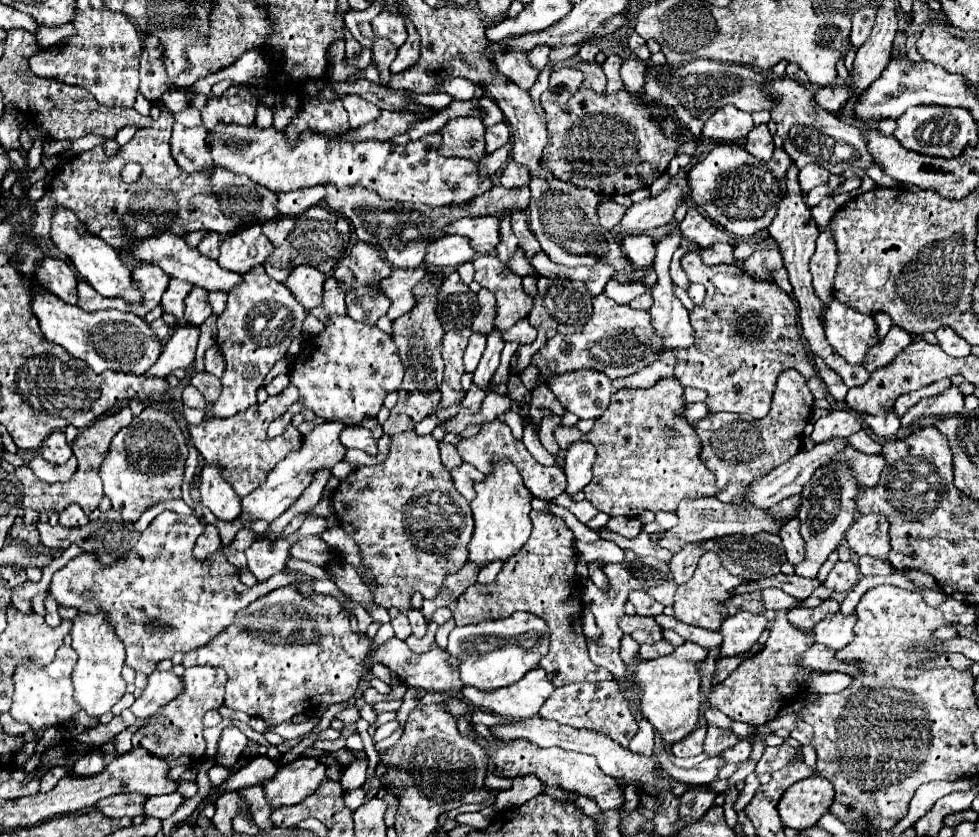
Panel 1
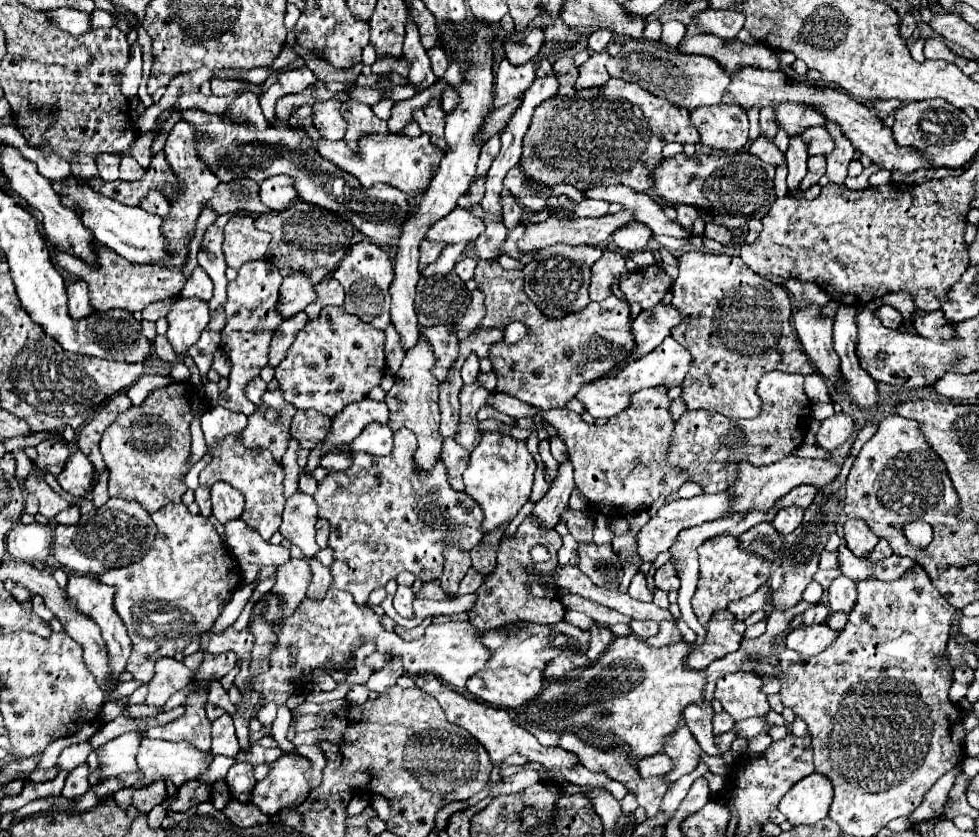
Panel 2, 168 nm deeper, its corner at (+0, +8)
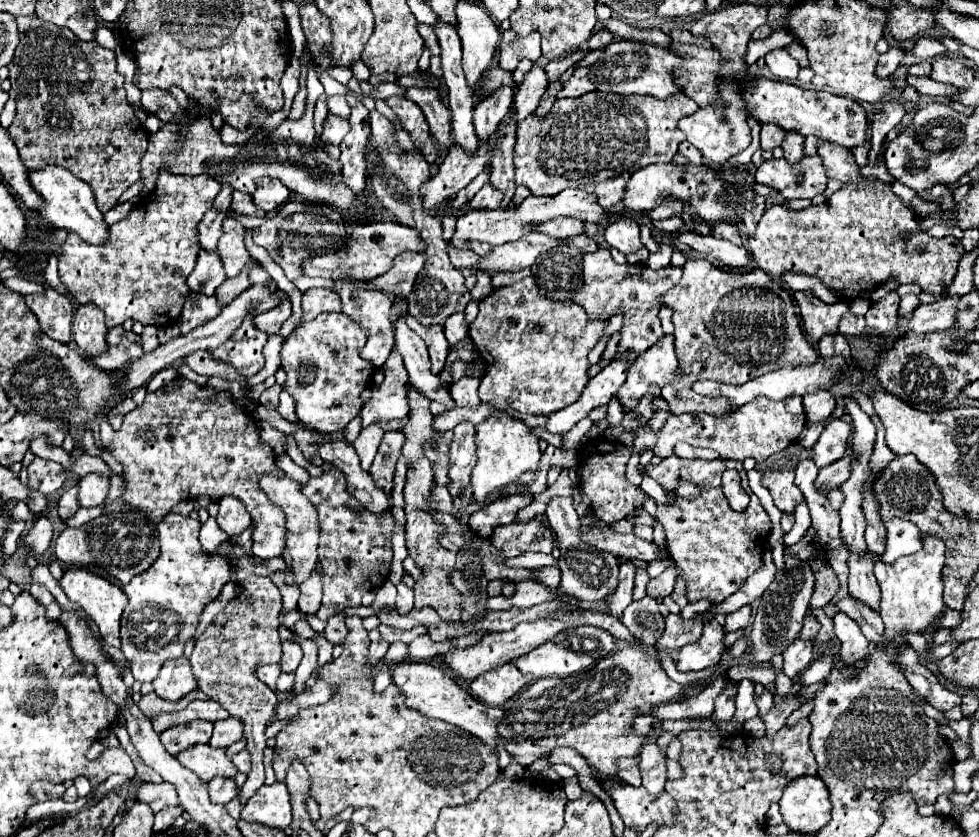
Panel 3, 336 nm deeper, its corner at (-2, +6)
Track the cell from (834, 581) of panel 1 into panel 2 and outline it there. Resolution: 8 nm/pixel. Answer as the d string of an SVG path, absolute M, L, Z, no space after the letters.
M839 574L839 576L831 582L827 594L829 594L829 606L831 606L833 612L837 612L837 610L851 612L855 600L857 600L855 582L849 580L849 578L843 576L843 574Z

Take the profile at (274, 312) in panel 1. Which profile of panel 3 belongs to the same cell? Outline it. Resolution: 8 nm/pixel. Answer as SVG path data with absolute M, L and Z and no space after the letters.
M247 318L235 334L217 346L215 350L209 350L209 354L215 360L221 360L225 364L231 364L241 376L253 376L263 368L263 344L267 342L267 334L255 330L253 318Z

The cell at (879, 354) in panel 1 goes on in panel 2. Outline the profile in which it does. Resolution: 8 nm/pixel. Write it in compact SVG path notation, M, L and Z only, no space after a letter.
M893 306L877 308L877 316L885 324L885 328L891 328L891 330L901 330L903 328L903 318L901 318L901 314Z

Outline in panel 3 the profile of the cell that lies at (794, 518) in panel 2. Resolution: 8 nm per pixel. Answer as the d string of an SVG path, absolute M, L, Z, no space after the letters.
M783 464L783 466L773 466L763 472L761 484L767 486L767 490L773 496L775 506L781 512L793 512L793 508L803 500L801 490L793 484L795 478L795 468Z

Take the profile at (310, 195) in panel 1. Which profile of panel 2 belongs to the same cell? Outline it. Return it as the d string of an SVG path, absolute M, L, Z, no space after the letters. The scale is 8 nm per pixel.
M283 174L263 180L259 192L261 192L263 204L267 204L275 212L281 212L283 208L287 208L291 202L295 202L299 198L297 190L293 186L293 178L283 176Z

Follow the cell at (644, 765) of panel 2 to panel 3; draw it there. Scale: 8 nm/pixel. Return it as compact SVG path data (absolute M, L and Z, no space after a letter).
M639 756L635 758L621 758L617 760L617 778L627 782L629 786L641 786L639 778Z

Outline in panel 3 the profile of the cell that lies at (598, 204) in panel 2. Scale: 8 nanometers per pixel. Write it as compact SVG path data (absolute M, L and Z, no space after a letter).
M559 216L559 218L551 218L543 224L531 226L533 232L543 232L547 236L553 238L569 238L575 234L583 234L583 222L579 218L571 218L571 216Z

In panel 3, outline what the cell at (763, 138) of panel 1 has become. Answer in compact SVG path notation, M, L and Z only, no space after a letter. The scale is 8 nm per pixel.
M804 156L798 164L791 165L785 158L763 162L755 174L759 184L771 186L785 200L815 198L825 192L827 176L819 156Z

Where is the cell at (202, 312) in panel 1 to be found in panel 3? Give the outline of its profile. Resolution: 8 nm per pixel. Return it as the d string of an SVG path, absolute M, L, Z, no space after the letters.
M201 248L199 256L197 256L197 266L191 272L191 276L187 278L187 286L193 292L201 292L201 294L211 296L223 284L225 278L227 276L223 270L223 262L219 262L219 254Z

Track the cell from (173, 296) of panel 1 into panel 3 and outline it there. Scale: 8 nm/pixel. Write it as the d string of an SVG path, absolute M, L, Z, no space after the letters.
M228 184L222 185L219 194L214 200L213 207L222 212L228 212L232 200L232 192L233 189Z

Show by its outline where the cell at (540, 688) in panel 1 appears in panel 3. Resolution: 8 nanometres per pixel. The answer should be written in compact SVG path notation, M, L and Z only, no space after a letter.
M509 662L507 666L499 666L479 678L475 678L471 682L471 692L477 700L481 700L489 706L501 706L513 694L517 694L523 686L527 686L531 682L533 682L531 676L521 674L513 666L513 662Z

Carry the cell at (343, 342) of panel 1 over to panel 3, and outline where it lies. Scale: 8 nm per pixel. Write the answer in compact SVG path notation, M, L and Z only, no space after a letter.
M319 314L315 320L295 328L283 344L281 366L287 372L285 390L297 402L299 422L307 430L337 432L355 418L363 406L361 392L373 378L371 366L363 362L359 350L365 346L365 334L345 314Z

